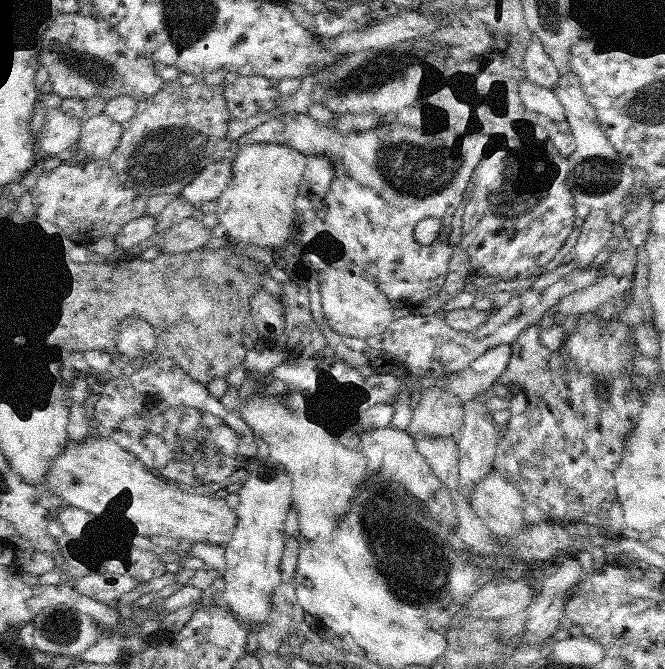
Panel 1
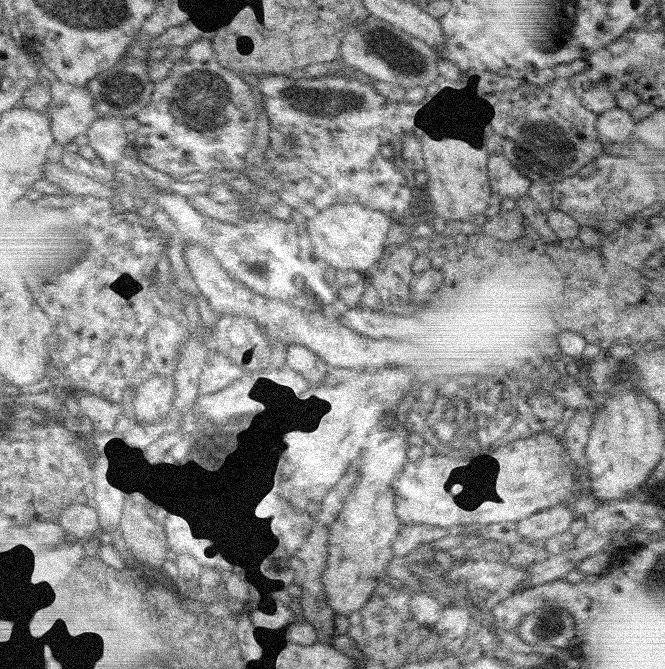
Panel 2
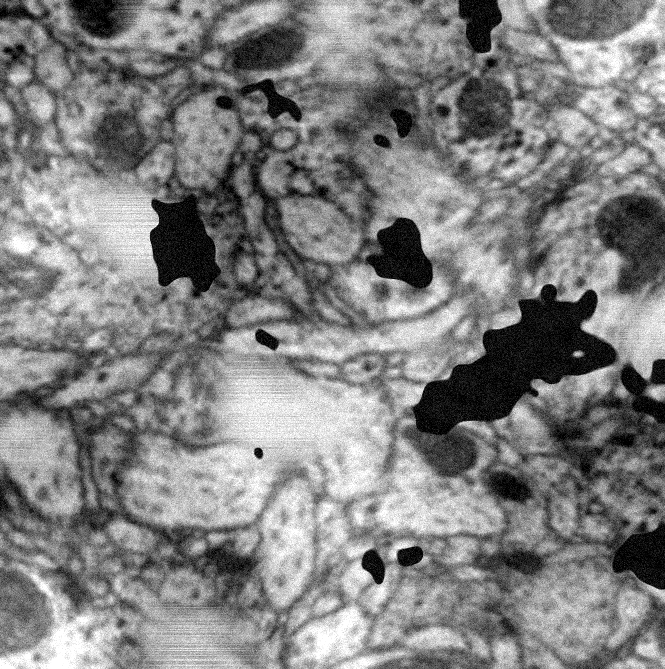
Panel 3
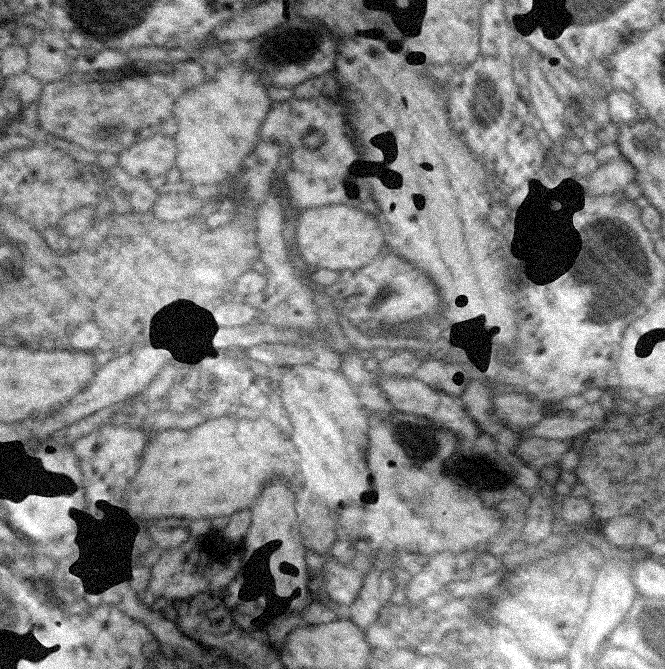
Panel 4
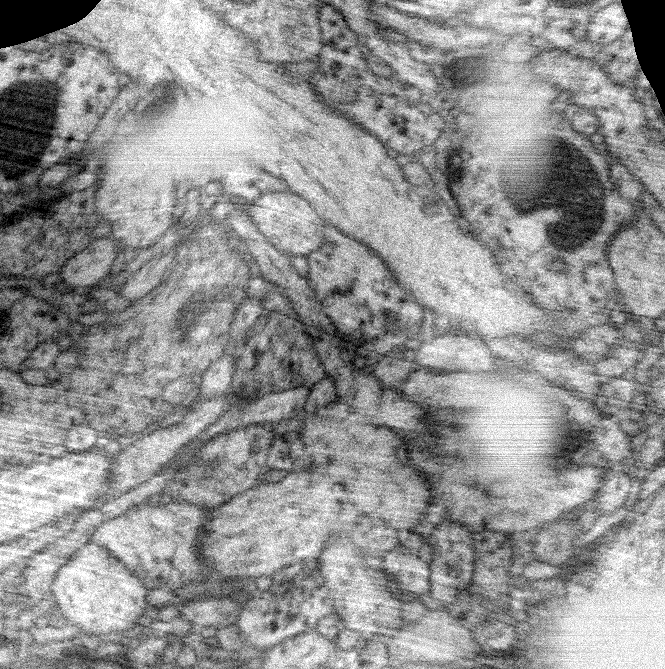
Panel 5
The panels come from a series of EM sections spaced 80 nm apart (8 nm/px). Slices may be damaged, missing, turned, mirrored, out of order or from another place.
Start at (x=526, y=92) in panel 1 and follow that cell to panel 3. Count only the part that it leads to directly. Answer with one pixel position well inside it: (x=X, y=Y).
(x=532, y=44)

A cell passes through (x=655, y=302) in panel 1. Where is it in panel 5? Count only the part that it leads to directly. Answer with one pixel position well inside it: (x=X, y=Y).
(x=652, y=158)

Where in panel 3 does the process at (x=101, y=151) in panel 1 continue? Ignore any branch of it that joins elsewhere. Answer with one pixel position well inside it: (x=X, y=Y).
(x=39, y=101)

